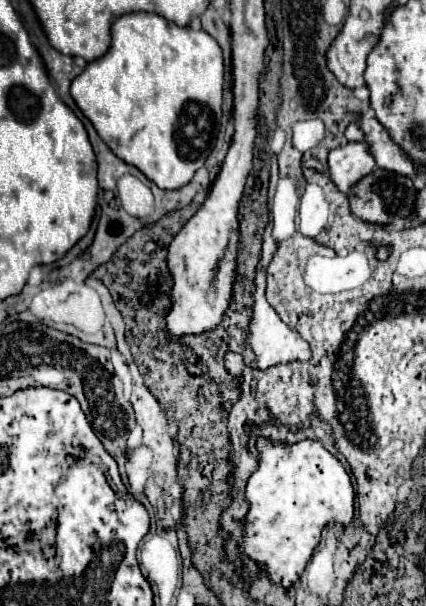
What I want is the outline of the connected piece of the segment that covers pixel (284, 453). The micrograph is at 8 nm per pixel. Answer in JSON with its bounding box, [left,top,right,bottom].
[243,440,353,586]

